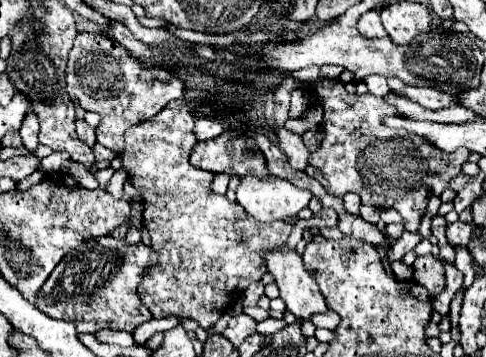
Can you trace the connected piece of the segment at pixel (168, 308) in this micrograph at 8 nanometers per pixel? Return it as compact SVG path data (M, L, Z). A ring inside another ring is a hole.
M181 100L169 102L157 116L131 126L125 132L125 152L121 156L125 170L133 176L133 186L143 198L143 224L151 234L151 248L159 254L159 264L149 268L141 286L137 288L143 304L155 318L183 316L199 322L201 328L211 328L219 314L235 304L235 296L241 296L251 282L259 282L265 268L261 252L281 248L291 234L291 224L271 222L261 224L241 208L237 202L229 202L227 196L219 196L211 190L213 174L201 172L189 164L189 152L197 144L193 134L195 120L189 108Z

